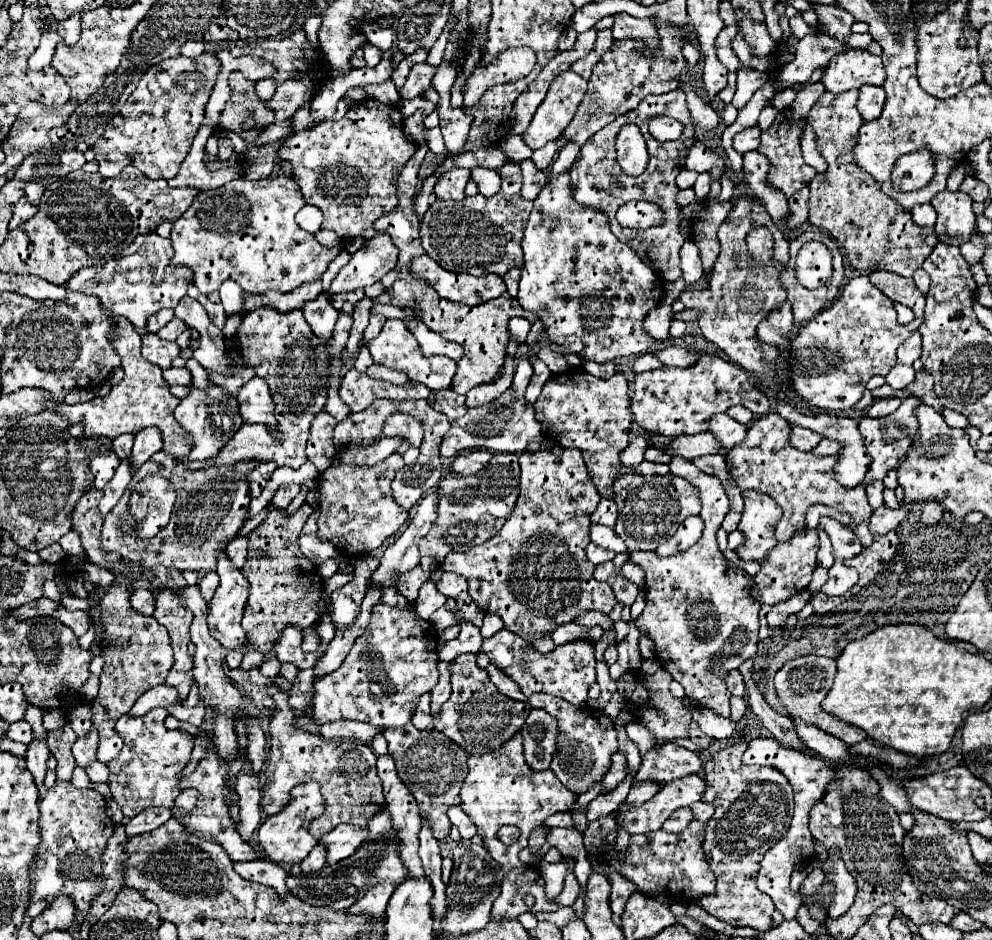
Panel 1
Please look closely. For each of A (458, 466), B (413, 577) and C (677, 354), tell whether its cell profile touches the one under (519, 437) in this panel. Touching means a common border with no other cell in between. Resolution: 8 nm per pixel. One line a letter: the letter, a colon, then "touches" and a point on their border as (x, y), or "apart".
A: touches (472, 449)
B: touches (506, 452)
C: apart

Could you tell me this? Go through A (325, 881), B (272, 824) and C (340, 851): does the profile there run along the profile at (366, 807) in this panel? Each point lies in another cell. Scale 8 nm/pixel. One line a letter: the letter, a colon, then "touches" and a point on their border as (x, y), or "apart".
A: touches (374, 816)
B: touches (293, 797)
C: touches (343, 823)

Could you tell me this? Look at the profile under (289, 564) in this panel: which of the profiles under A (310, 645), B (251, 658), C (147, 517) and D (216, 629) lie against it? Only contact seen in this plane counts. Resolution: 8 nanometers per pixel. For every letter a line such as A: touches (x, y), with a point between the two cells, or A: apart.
A: touches (312, 624)
B: touches (255, 650)
C: apart
D: touches (244, 608)

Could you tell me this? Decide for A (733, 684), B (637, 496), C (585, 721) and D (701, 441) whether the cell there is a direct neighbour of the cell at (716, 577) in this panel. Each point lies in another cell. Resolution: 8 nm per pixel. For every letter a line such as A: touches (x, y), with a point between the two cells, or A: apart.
A: touches (726, 677)
B: touches (692, 485)
C: apart
D: touches (682, 457)

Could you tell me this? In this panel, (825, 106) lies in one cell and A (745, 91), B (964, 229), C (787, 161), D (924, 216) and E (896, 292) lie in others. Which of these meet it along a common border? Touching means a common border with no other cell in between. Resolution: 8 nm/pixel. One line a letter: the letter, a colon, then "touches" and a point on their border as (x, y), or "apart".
A: apart
B: touches (935, 235)
C: touches (812, 106)
D: touches (918, 225)
E: touches (891, 272)

